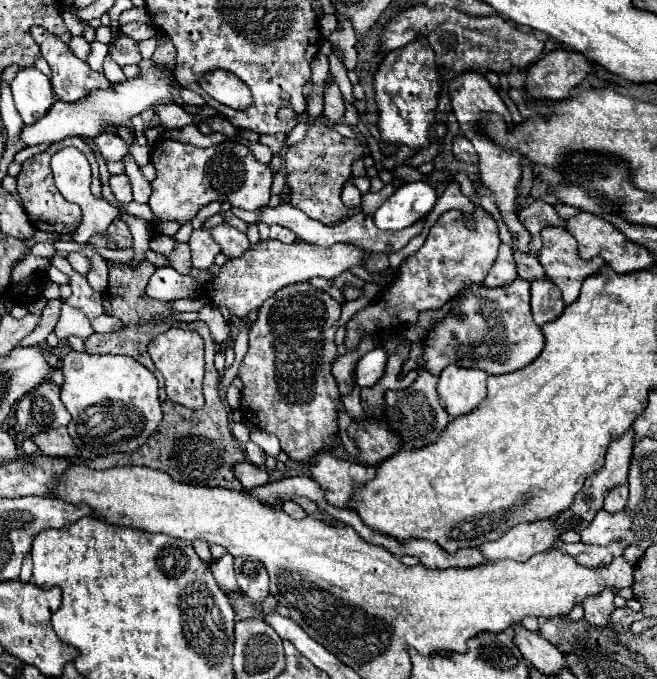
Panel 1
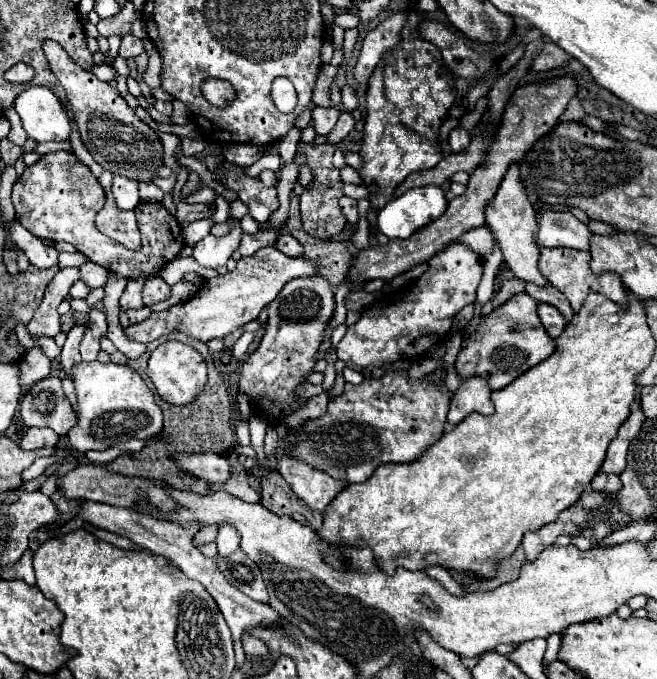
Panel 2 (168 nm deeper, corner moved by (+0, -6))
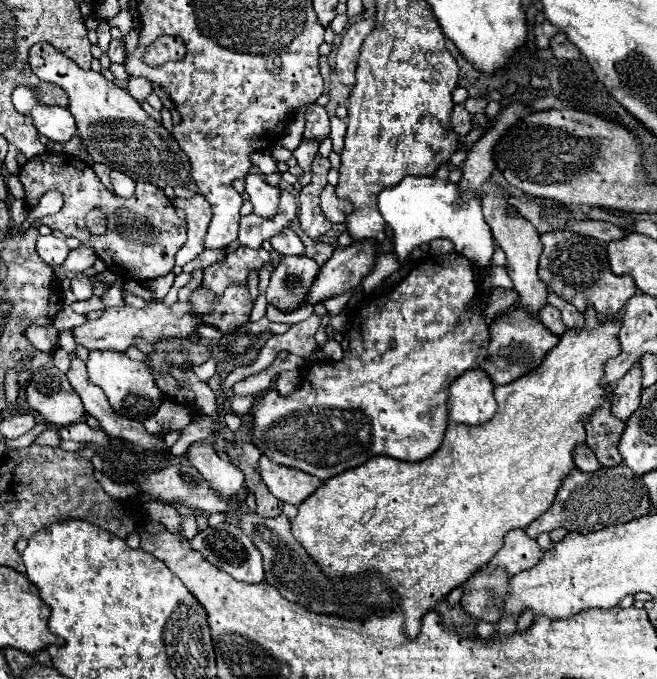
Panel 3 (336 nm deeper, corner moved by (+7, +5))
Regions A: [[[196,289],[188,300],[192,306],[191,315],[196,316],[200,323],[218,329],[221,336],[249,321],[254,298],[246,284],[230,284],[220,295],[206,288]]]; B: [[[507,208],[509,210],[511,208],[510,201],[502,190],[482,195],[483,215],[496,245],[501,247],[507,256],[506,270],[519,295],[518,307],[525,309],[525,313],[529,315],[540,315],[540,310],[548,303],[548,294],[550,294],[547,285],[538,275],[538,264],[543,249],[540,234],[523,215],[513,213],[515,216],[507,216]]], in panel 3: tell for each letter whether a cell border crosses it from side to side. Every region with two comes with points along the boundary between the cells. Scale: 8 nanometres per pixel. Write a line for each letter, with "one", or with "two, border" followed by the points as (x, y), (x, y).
A: one
B: one

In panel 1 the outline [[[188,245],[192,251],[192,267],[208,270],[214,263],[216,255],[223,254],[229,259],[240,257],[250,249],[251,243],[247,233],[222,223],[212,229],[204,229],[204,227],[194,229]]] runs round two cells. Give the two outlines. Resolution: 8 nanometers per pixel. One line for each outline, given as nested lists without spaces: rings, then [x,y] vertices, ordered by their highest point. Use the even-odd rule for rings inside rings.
[[[227,223],[212,228],[211,236],[216,244],[220,244],[221,254],[229,259],[240,257],[251,246],[247,233],[242,233]]]
[[[194,229],[190,241],[188,241],[190,251],[192,251],[192,267],[199,270],[208,270],[214,263],[216,255],[221,254],[220,244],[211,236],[211,229]]]

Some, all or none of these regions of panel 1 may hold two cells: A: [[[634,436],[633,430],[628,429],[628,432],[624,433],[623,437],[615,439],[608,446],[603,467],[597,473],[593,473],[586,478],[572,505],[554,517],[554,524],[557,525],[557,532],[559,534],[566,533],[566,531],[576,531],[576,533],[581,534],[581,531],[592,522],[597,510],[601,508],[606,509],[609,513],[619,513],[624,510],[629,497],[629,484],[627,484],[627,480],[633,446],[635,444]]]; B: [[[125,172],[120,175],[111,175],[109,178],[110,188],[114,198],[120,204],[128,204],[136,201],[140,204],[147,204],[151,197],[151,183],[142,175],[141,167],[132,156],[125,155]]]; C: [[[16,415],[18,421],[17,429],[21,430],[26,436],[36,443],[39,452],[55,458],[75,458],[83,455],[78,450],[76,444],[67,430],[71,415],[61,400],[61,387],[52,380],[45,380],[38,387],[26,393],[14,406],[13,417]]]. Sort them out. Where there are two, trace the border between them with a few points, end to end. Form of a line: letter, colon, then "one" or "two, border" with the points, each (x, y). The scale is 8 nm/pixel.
A: two, border (626, 484), (616, 484), (610, 488), (603, 497), (603, 507)
B: two, border (125, 172), (129, 178), (133, 200)
C: two, border (66, 426), (46, 429), (27, 436)

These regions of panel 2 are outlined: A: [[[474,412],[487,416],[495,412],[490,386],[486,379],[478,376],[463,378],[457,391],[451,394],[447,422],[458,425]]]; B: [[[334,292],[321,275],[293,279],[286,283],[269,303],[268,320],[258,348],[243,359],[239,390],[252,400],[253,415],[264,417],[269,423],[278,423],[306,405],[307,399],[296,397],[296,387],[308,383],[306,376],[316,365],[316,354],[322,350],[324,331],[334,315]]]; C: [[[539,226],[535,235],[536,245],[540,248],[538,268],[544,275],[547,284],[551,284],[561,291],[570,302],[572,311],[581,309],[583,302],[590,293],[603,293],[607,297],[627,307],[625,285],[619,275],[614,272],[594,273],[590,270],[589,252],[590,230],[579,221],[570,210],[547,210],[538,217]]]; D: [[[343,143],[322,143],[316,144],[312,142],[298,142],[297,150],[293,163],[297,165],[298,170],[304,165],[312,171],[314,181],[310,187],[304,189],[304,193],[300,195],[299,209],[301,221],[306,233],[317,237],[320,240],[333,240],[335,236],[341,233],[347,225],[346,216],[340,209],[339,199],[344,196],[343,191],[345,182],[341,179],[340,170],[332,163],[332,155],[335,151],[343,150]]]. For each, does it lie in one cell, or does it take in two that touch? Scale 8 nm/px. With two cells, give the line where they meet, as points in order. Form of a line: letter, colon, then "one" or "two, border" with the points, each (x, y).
A: one
B: one
C: two, border (540, 248), (544, 246), (566, 246), (588, 250)
D: one

